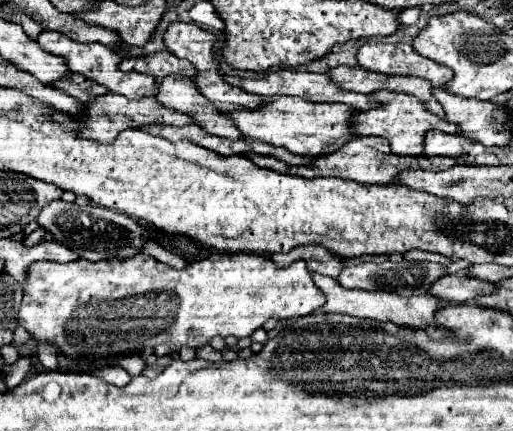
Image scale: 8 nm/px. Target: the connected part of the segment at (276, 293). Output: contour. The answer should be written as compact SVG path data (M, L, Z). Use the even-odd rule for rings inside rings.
M213 253L201 261L193 261L189 263L185 269L177 271L177 269L171 269L167 267L165 263L149 257L149 255L135 255L131 259L103 259L103 261L85 261L85 259L77 259L77 261L69 261L69 263L53 263L53 261L39 261L35 265L31 265L31 271L29 271L29 277L27 277L27 283L23 285L23 301L21 301L21 307L19 307L19 325L25 327L31 337L39 343L49 343L49 345L55 345L59 349L59 369L63 367L63 371L73 371L73 373L89 373L93 371L93 367L101 367L105 365L105 359L111 359L111 357L119 357L123 353L135 353L143 347L149 347L153 349L155 353L163 355L163 353L177 353L181 347L193 347L193 349L199 349L199 347L205 347L209 345L209 341L217 335L221 337L251 337L255 329L259 329L267 319L289 319L289 317L301 317L301 315L309 315L313 311L317 311L321 305L325 303L323 299L323 293L315 287L313 279L311 279L311 273L307 271L305 263L303 261L295 261L291 263L287 269L277 269L275 265L271 265L271 259L267 259L265 255L219 255L219 253ZM107 315L111 315L111 329L105 331L107 327Z

